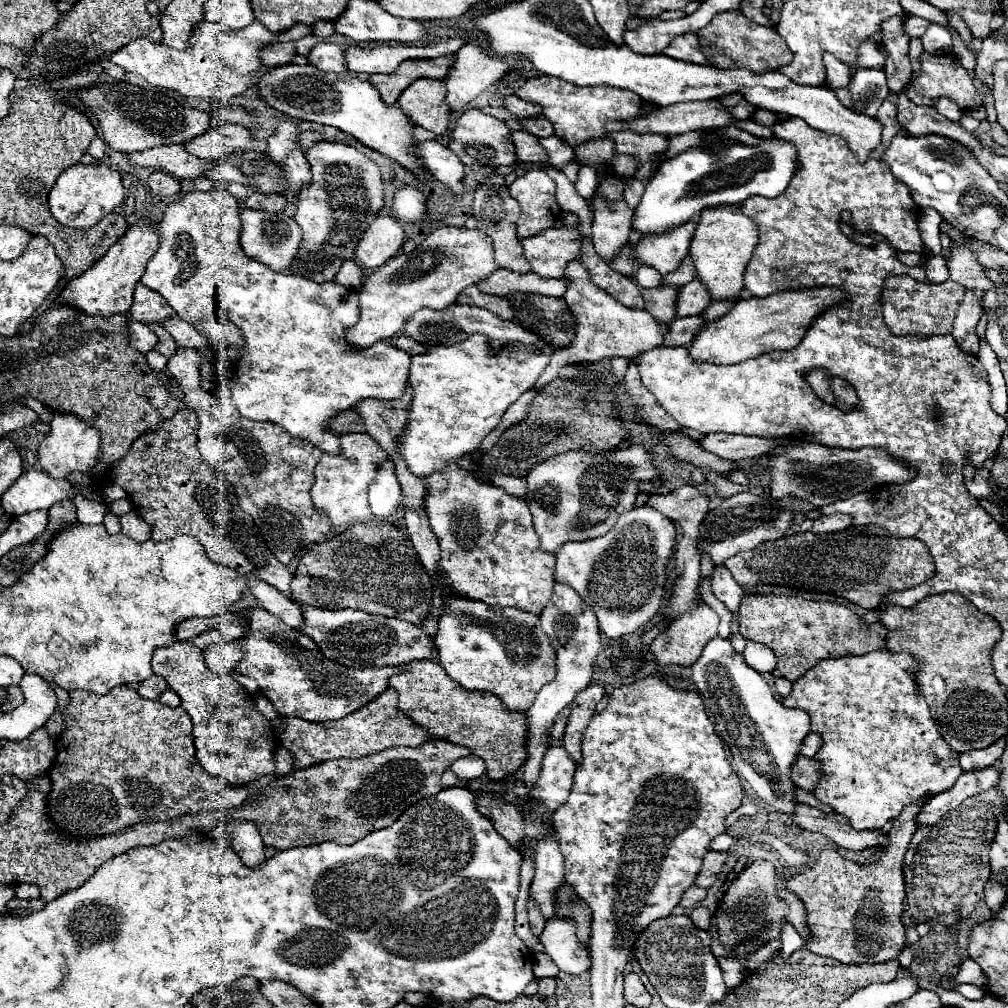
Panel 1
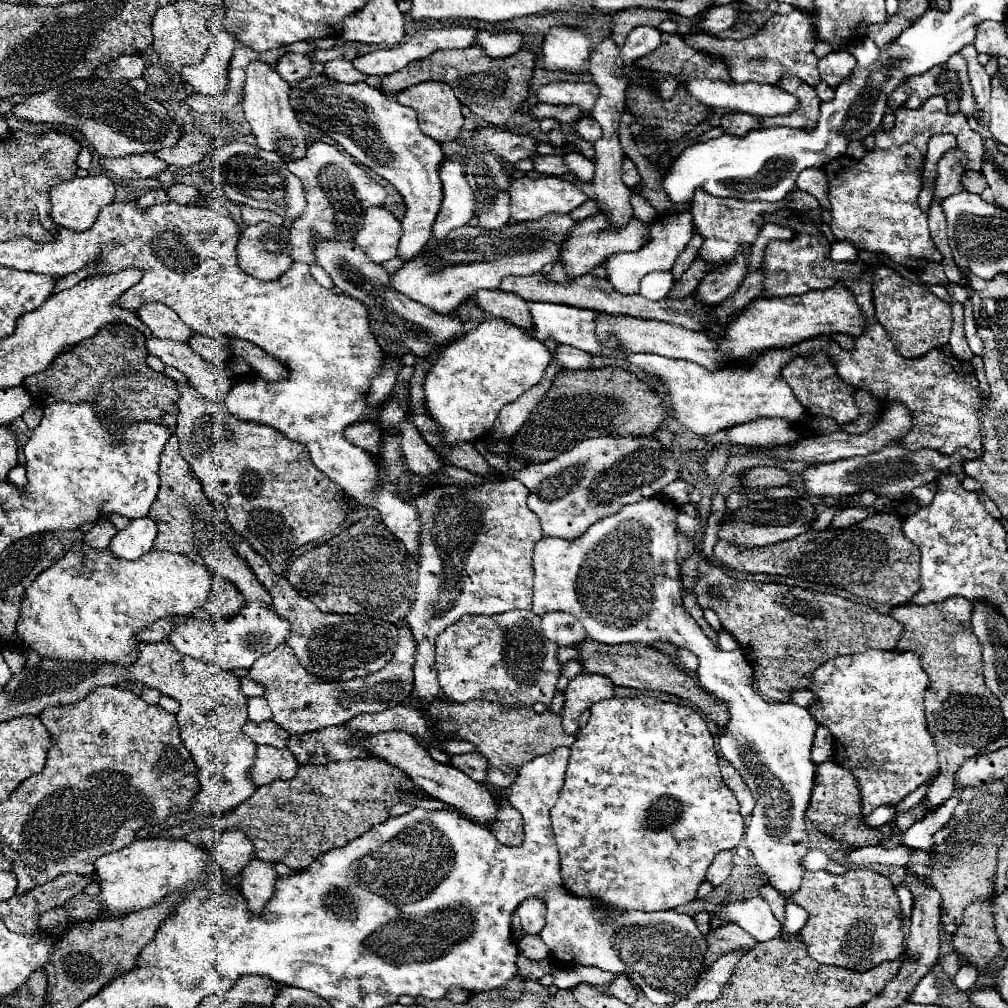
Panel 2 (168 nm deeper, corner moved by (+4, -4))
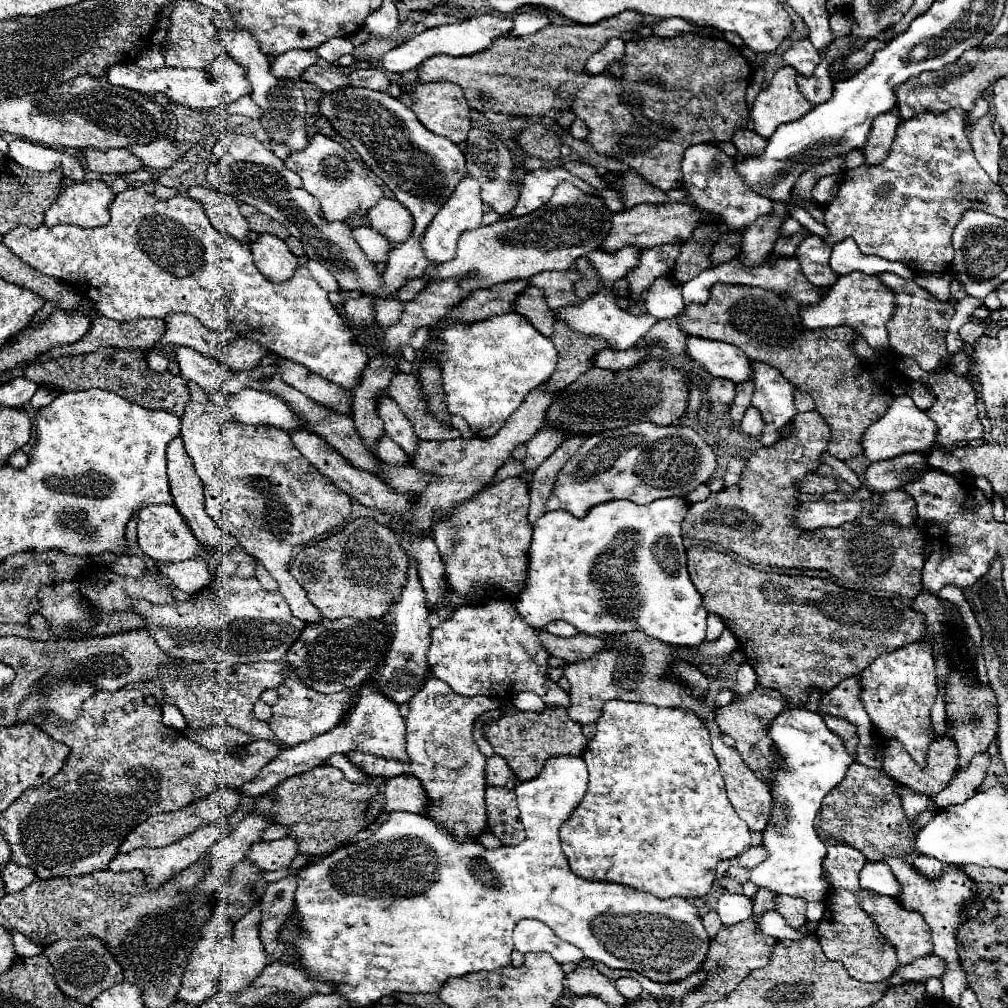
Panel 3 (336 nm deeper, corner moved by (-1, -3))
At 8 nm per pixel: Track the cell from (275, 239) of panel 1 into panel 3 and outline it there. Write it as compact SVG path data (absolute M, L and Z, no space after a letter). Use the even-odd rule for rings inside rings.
M260 235L250 249L260 273L274 283L288 281L298 267L298 259L290 253L288 245L274 235Z

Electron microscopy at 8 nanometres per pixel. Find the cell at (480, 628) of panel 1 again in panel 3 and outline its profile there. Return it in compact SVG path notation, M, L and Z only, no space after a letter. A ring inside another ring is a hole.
M510 601L458 607L450 619L432 629L432 645L428 649L432 675L448 683L458 695L486 695L510 701L520 691L534 691L548 707L568 707L570 695L546 677L548 657L538 645L534 627L520 619Z

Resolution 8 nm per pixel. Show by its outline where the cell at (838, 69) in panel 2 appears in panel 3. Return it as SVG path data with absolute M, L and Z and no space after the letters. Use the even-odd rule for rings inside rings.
M876 39L868 41L862 49L854 51L850 57L846 57L846 65L848 65L848 69L850 69L850 71L860 71L860 69L864 69L864 67L872 61L874 53L876 53L880 47L886 47L886 43L888 43L888 39L882 41L882 43L876 41Z

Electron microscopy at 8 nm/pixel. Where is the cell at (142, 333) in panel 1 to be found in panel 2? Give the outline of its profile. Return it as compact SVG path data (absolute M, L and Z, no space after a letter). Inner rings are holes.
M149 336L145 348L163 364L175 366L179 372L183 372L187 380L197 388L197 392L209 402L223 400L229 388L233 386L235 376L227 368L207 364L201 356L191 352L191 348L185 342L159 340L155 336Z

